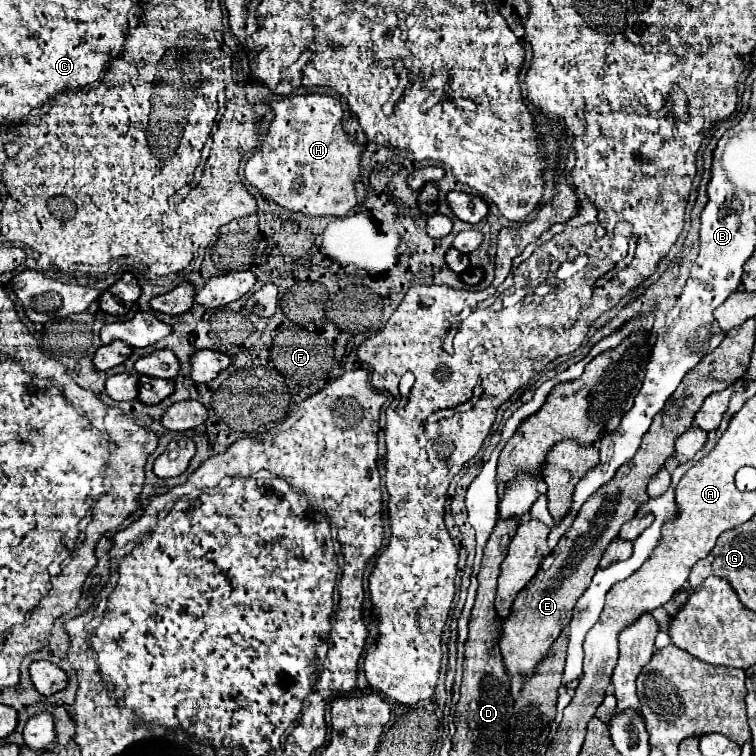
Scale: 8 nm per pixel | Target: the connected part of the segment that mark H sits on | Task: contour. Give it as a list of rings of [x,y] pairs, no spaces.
[[[306,93],[296,97],[284,97],[284,99],[268,99],[266,101],[272,107],[272,125],[268,127],[268,133],[264,135],[260,149],[248,159],[244,175],[262,195],[272,199],[276,205],[302,213],[306,217],[322,217],[322,215],[348,215],[350,209],[356,205],[356,189],[354,183],[360,175],[360,157],[362,157],[362,145],[348,137],[348,133],[342,127],[344,109],[338,97],[322,95],[322,93]]]

